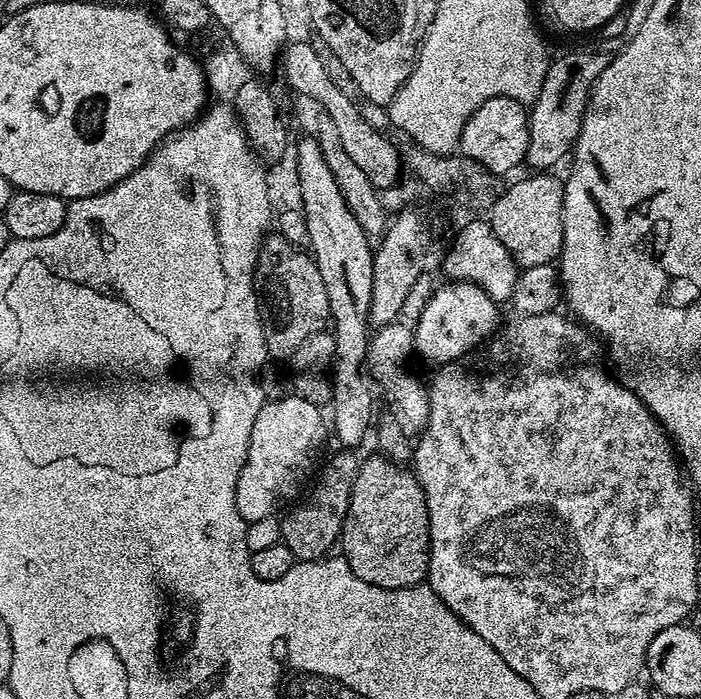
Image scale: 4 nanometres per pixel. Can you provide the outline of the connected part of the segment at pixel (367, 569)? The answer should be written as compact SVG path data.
M375 454L376 456L368 456L359 461L356 477L352 483L350 490L350 500L348 502L348 509L344 518L344 525L340 531L340 538L338 541L339 551L342 553L342 559L348 563L350 570L358 578L362 578L362 582L370 582L379 588L415 588L428 575L428 551L430 545L428 543L428 511L426 510L426 498L422 486L418 482L415 471L409 470L407 467L398 465L393 460L388 459L383 454Z

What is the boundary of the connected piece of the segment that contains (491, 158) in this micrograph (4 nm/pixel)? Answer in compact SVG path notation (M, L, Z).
M495 96L478 110L466 122L460 135L459 151L480 163L486 171L495 174L512 172L519 164L525 163L524 155L528 149L528 113L529 109L514 98Z

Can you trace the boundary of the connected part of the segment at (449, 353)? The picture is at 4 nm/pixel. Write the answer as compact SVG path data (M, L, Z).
M466 280L444 282L437 287L425 304L422 314L414 321L415 355L429 360L432 366L449 364L481 347L497 331L497 301L491 300L476 284Z

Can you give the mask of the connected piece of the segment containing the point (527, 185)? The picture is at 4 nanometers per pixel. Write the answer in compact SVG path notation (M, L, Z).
M556 174L528 175L532 176L510 185L509 188L507 185L506 191L497 197L486 216L498 242L502 242L506 250L510 250L510 254L521 269L553 263L559 257L564 238L564 185L561 177L552 176Z

